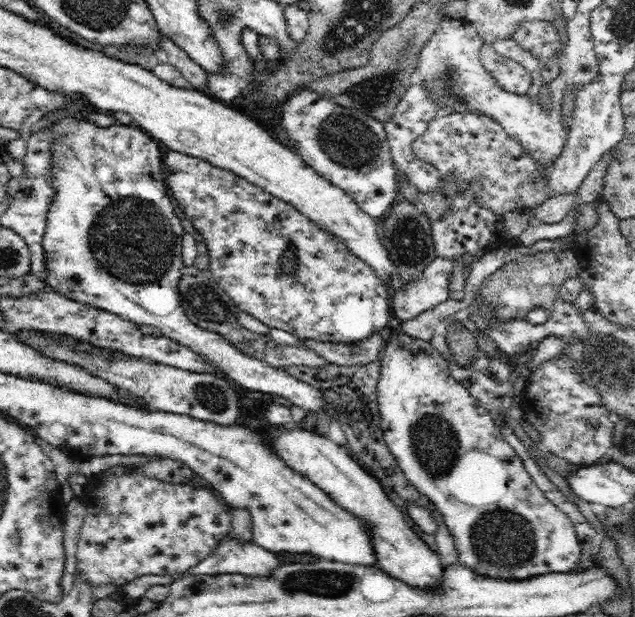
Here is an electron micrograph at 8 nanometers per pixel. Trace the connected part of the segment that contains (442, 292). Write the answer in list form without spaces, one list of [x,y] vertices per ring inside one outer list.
[[[437,257],[421,276],[407,282],[403,291],[392,291],[392,311],[395,322],[415,318],[422,312],[451,300],[449,297],[449,278],[453,272],[452,259]]]

